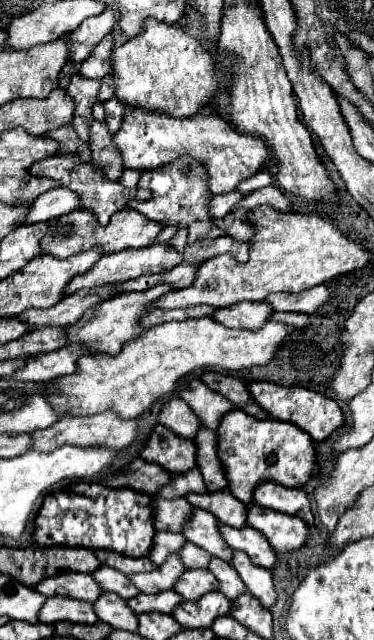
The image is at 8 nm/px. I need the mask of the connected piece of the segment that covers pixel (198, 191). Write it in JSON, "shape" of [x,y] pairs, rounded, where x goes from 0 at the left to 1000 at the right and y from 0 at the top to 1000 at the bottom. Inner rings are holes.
{"shape":[[[484,245],[479,252],[468,252],[457,258],[441,258],[441,261],[409,264],[409,267],[377,267],[377,280],[372,280],[366,292],[404,298],[404,311],[345,317],[340,320],[345,327],[382,333],[404,345],[425,345],[441,355],[452,355],[452,352],[500,355],[505,377],[575,373],[575,370],[596,367],[596,361],[586,361],[586,355],[575,355],[564,339],[553,336],[553,320],[570,305],[553,295],[553,267],[521,248]],[[398,270],[404,270],[404,280],[398,280]]]}

